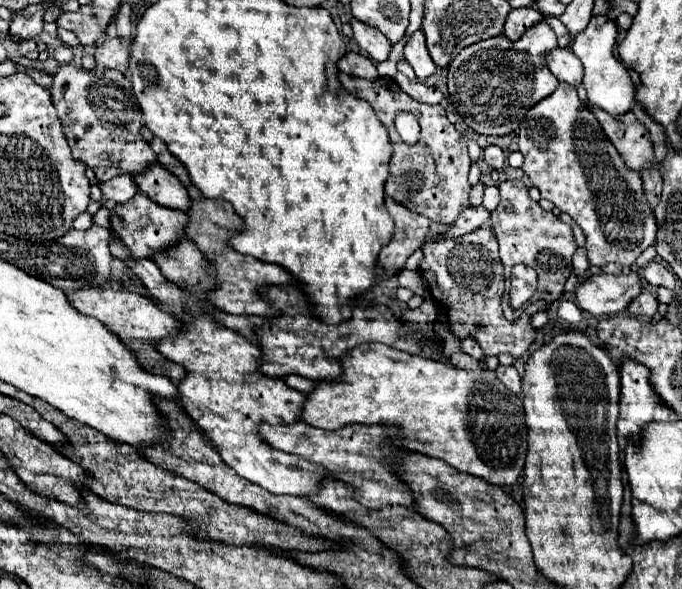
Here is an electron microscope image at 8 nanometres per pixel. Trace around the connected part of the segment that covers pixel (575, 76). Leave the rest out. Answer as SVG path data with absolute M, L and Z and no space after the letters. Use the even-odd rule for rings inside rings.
M553 49L549 55L547 55L547 63L549 63L549 71L559 79L559 81L565 81L573 87L579 87L581 85L581 79L583 79L583 65L581 61L577 61L577 57L571 53L571 49Z

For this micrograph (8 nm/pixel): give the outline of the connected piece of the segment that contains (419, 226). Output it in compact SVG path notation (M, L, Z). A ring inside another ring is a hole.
M385 197L385 205L395 221L395 233L379 253L379 267L383 269L383 275L391 277L397 275L405 267L407 257L423 245L431 221L405 209L403 205L397 205L391 197Z

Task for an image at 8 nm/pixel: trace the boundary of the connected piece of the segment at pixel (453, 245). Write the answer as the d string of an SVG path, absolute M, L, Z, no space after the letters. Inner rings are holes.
M483 225L473 233L467 233L457 239L429 239L423 245L425 257L419 265L425 281L429 283L431 295L447 311L449 325L453 335L459 339L473 335L485 355L509 353L519 357L527 353L529 345L535 341L535 329L529 323L529 317L537 311L545 311L545 303L537 301L529 305L517 321L507 321L501 311L501 297L505 291L503 265L497 253L497 239L493 237L491 225Z

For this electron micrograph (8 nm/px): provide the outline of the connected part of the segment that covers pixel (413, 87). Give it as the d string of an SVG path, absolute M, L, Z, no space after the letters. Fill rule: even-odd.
M397 73L397 83L399 83L399 87L401 87L409 97L413 97L413 99L419 101L419 103L437 105L437 103L441 103L441 99L443 99L443 93L441 93L439 89L427 87L427 85L423 85L421 81L409 81L403 73Z

